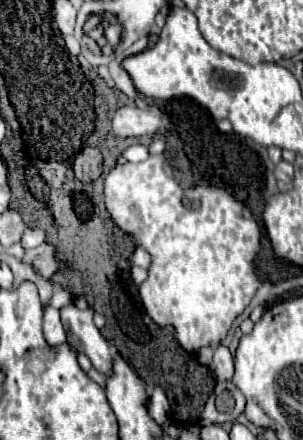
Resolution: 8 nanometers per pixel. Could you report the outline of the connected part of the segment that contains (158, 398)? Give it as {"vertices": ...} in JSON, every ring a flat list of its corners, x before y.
{"vertices":[[155,387,155,391,151,391,151,399,149,399,149,413,157,423,163,423,167,419,169,413,169,401,163,393,161,387]]}

